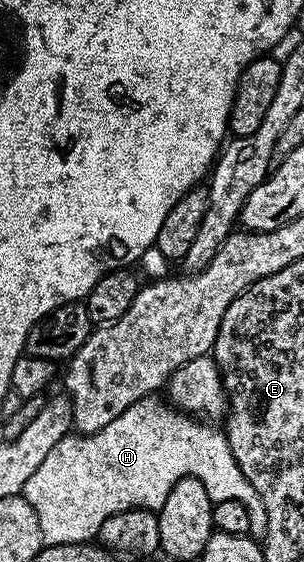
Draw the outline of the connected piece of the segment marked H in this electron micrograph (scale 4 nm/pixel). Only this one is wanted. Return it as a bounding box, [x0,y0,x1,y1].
[23,396,267,546]

